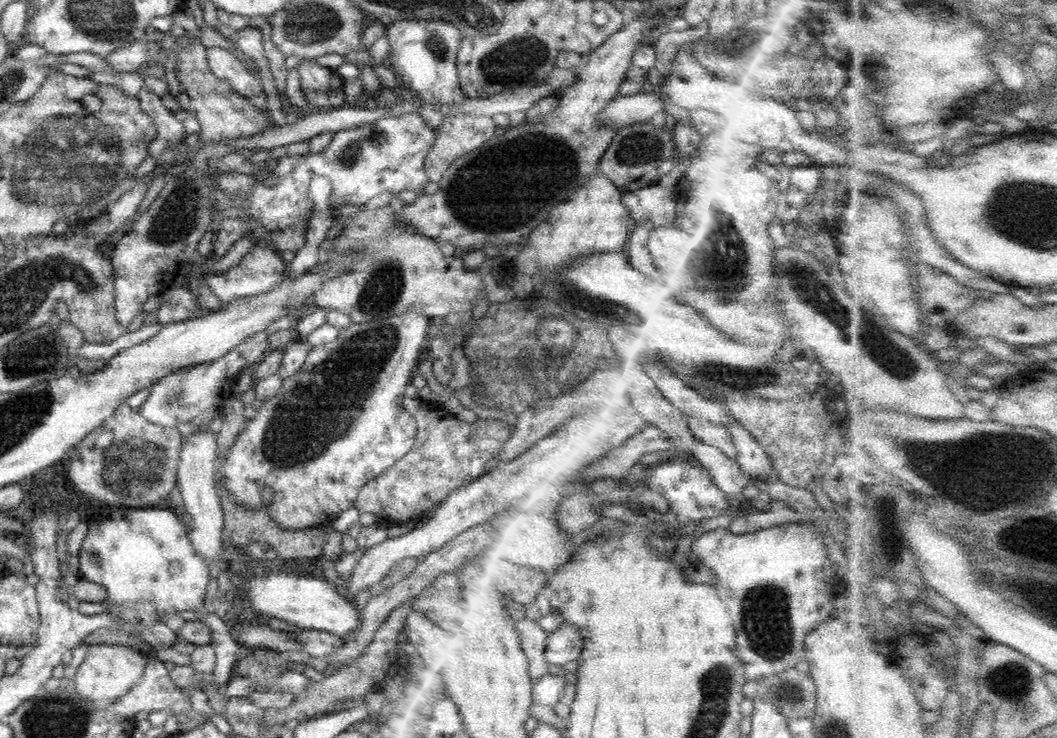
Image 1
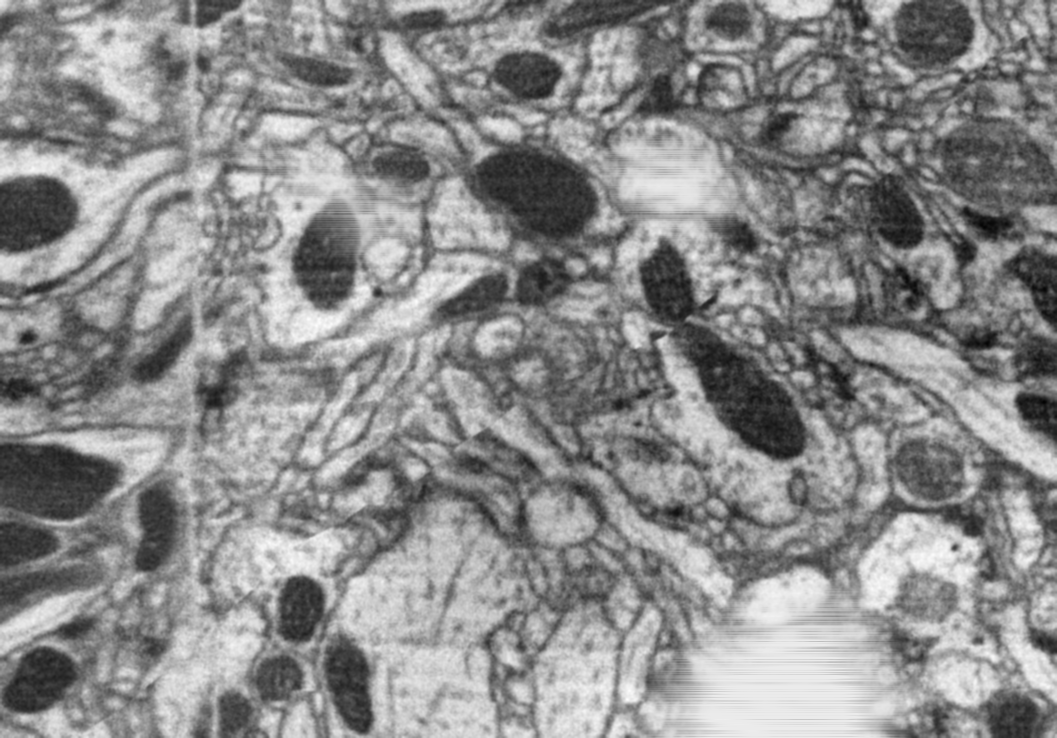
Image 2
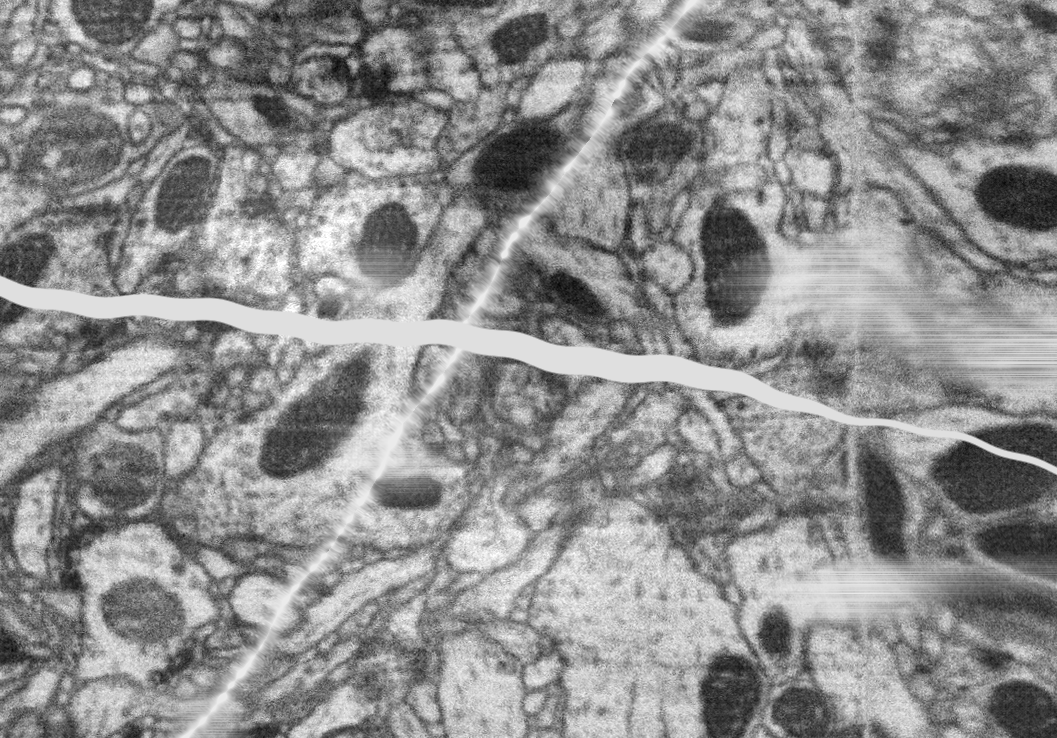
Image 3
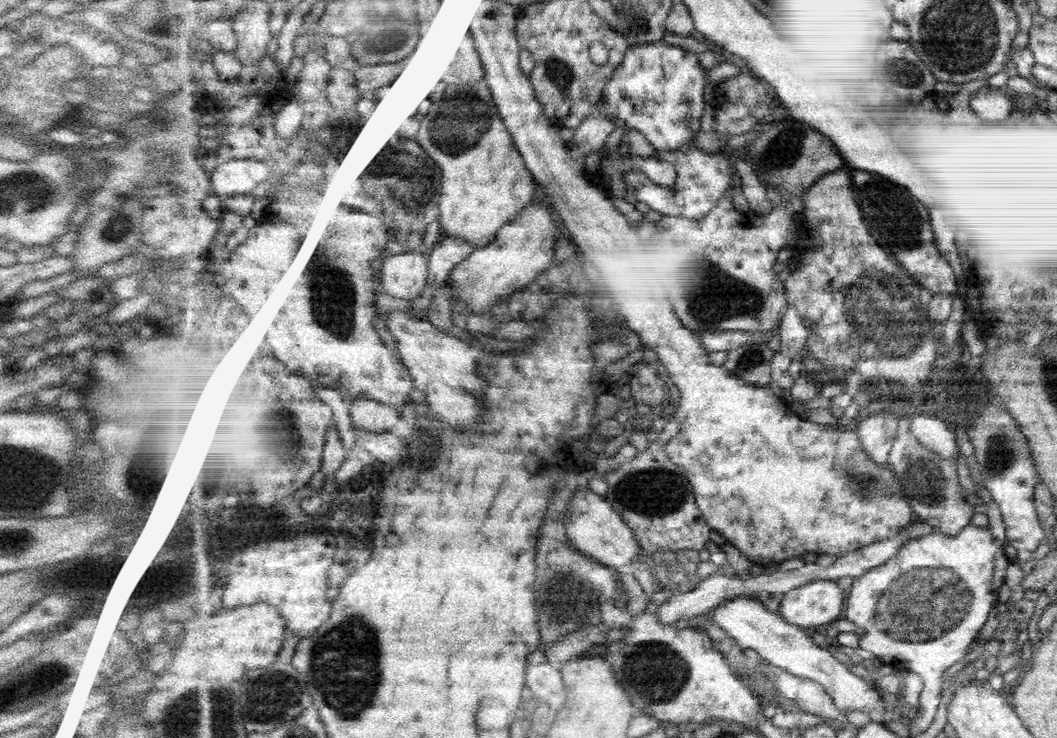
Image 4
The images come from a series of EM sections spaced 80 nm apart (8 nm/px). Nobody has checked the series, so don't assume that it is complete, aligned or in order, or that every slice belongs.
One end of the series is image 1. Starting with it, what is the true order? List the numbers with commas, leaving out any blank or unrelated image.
1, 2, 3, 4

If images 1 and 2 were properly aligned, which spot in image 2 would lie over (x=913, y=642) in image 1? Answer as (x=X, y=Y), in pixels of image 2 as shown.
(x=138, y=634)

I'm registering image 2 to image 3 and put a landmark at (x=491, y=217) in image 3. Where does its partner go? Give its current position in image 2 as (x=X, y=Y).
(x=570, y=244)

